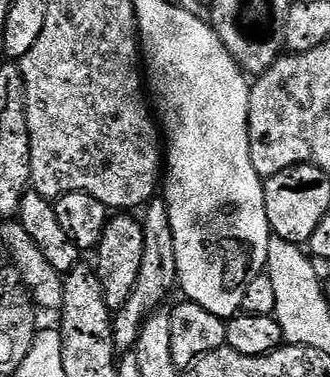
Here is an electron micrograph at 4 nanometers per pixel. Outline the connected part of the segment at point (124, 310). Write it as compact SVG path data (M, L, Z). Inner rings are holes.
M154 199L145 206L144 212L140 217L142 230L144 231L144 259L140 259L140 275L136 275L136 287L132 287L132 295L113 314L114 318L114 348L118 351L133 350L134 344L140 339L142 324L151 313L159 308L158 305L170 293L170 288L175 288L178 280L178 268L176 267L176 247L172 239L172 225L168 223L168 207L165 200Z

